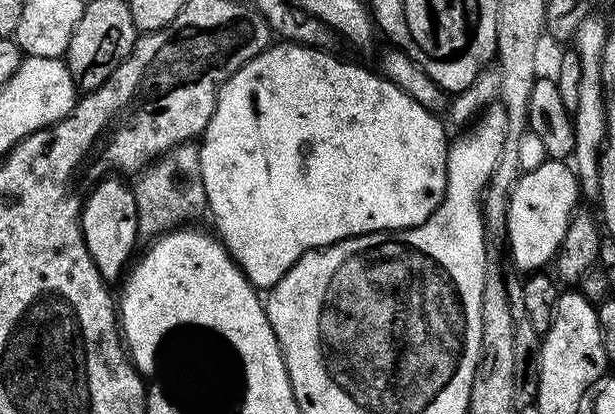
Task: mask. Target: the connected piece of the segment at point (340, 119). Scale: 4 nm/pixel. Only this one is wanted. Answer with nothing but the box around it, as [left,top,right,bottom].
[199,43,449,291]

